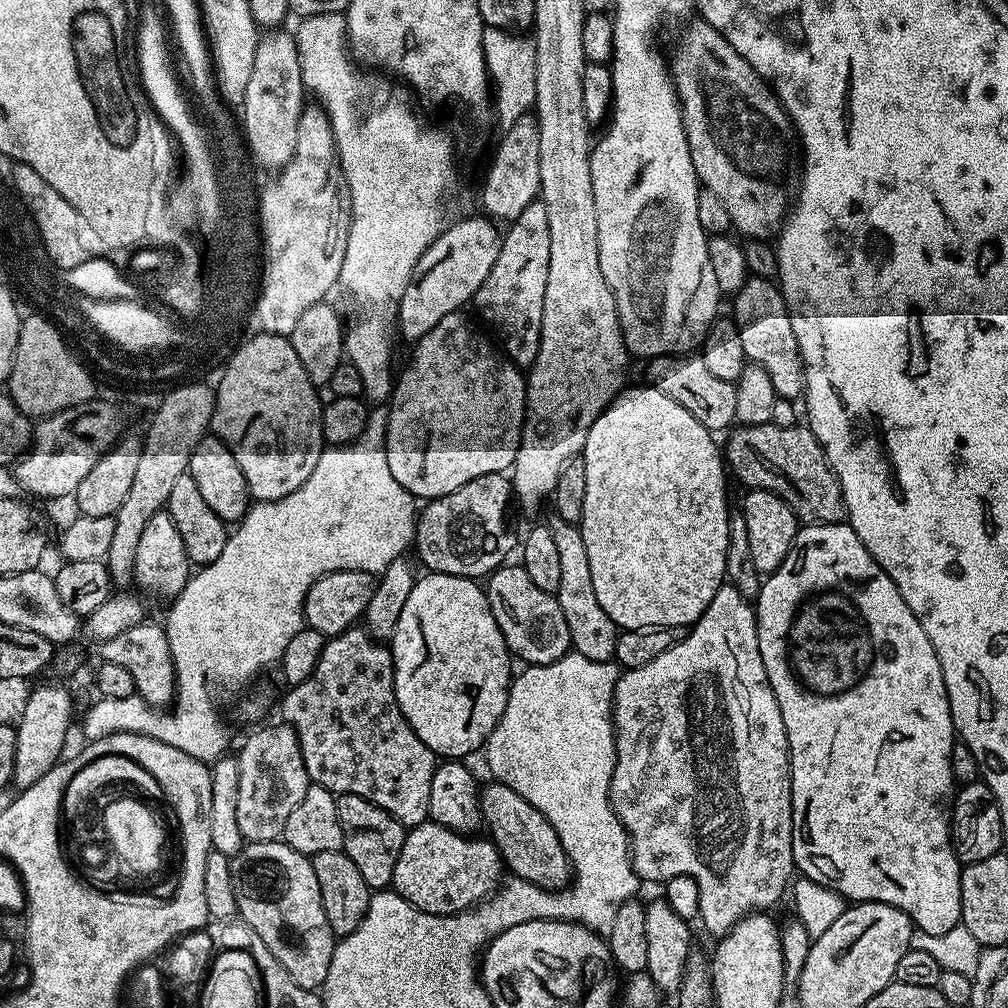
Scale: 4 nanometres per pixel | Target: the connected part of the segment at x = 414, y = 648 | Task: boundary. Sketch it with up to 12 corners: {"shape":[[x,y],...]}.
{"shape":[[470,576],[416,581],[394,690],[440,758],[506,710],[513,657]]}

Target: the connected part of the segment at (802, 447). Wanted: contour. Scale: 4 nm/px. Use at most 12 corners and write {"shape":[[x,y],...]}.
{"shape":[[736,426],[726,462],[801,525],[839,524],[844,495],[807,426]]}

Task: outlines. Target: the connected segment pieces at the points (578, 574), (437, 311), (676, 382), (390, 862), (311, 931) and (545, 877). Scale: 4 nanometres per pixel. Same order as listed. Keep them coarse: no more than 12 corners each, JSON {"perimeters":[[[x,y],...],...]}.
{"perimeters":[[[547,521],[560,559],[554,595],[571,651],[616,654],[618,629],[594,595],[577,525]],[[451,223],[418,258],[394,309],[418,342],[471,305],[494,270],[501,229]],[[703,355],[653,356],[647,383],[713,434],[736,424],[736,385]],[[336,796],[343,852],[369,889],[394,878],[406,835],[386,810]],[[283,839],[230,859],[239,919],[298,986],[332,935],[311,859]],[[510,786],[480,794],[487,835],[517,880],[574,873],[554,826]]]}

